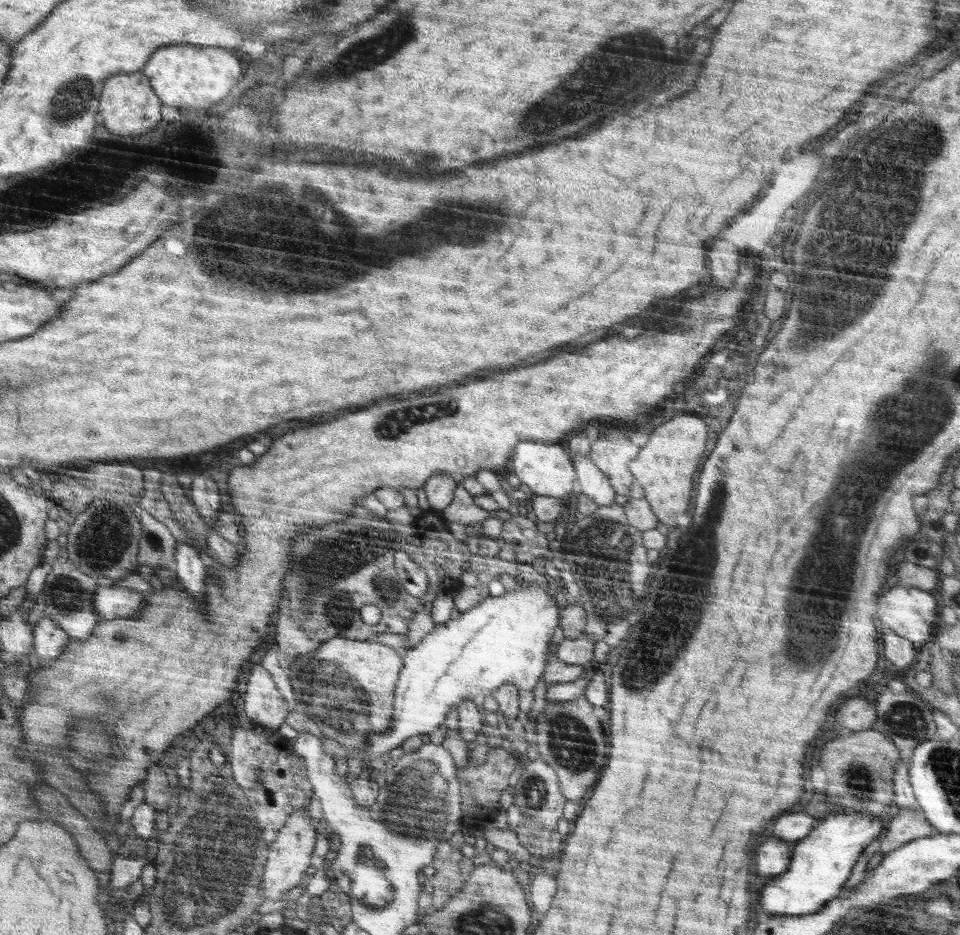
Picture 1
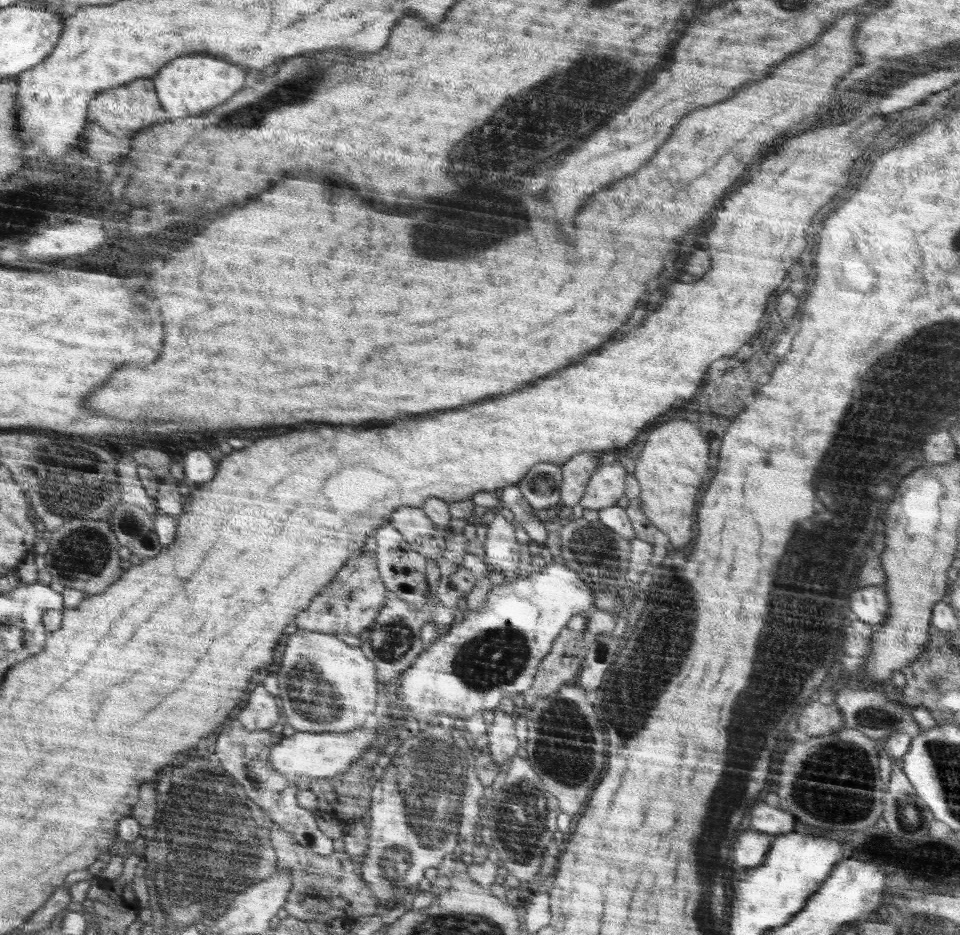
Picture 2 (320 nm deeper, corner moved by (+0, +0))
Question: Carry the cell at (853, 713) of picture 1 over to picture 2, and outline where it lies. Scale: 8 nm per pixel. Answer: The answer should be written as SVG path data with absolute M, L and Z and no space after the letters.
M813 701L800 712L800 729L810 737L829 735L846 727L843 714L835 704Z

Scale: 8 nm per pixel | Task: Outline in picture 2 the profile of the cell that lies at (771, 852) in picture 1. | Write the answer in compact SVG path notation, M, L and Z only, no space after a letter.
M748 830L748 832L740 834L740 842L736 842L736 862L732 868L742 870L742 868L760 866L772 843L772 836L764 834L764 832Z

